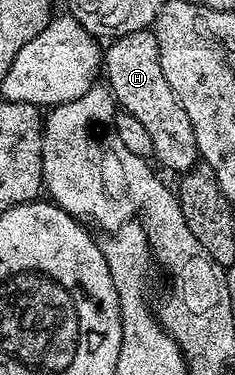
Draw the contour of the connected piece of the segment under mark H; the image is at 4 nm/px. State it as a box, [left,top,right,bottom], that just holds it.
[102,30,200,173]

